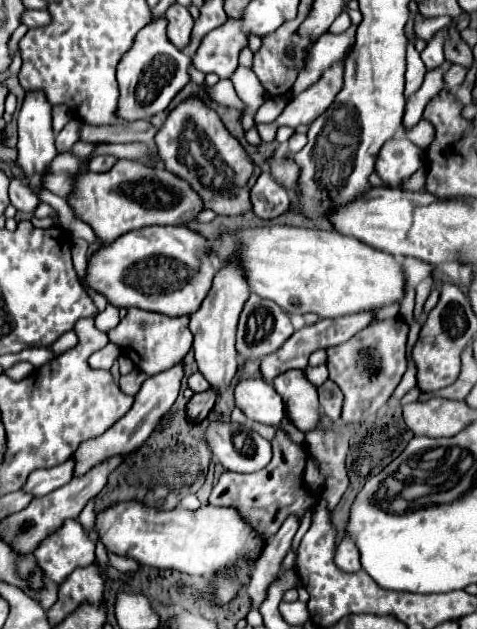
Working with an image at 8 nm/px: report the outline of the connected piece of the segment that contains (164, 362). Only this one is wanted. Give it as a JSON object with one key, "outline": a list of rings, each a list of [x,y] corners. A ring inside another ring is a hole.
{"outline":[[[128,308],[126,318],[122,318],[114,330],[110,330],[108,338],[110,338],[110,342],[118,344],[120,350],[124,350],[124,354],[136,364],[136,368],[146,372],[148,376],[154,376],[162,370],[168,370],[172,366],[180,364],[192,348],[188,316],[170,318],[170,316],[164,316],[158,312],[146,312],[142,308]]]}

